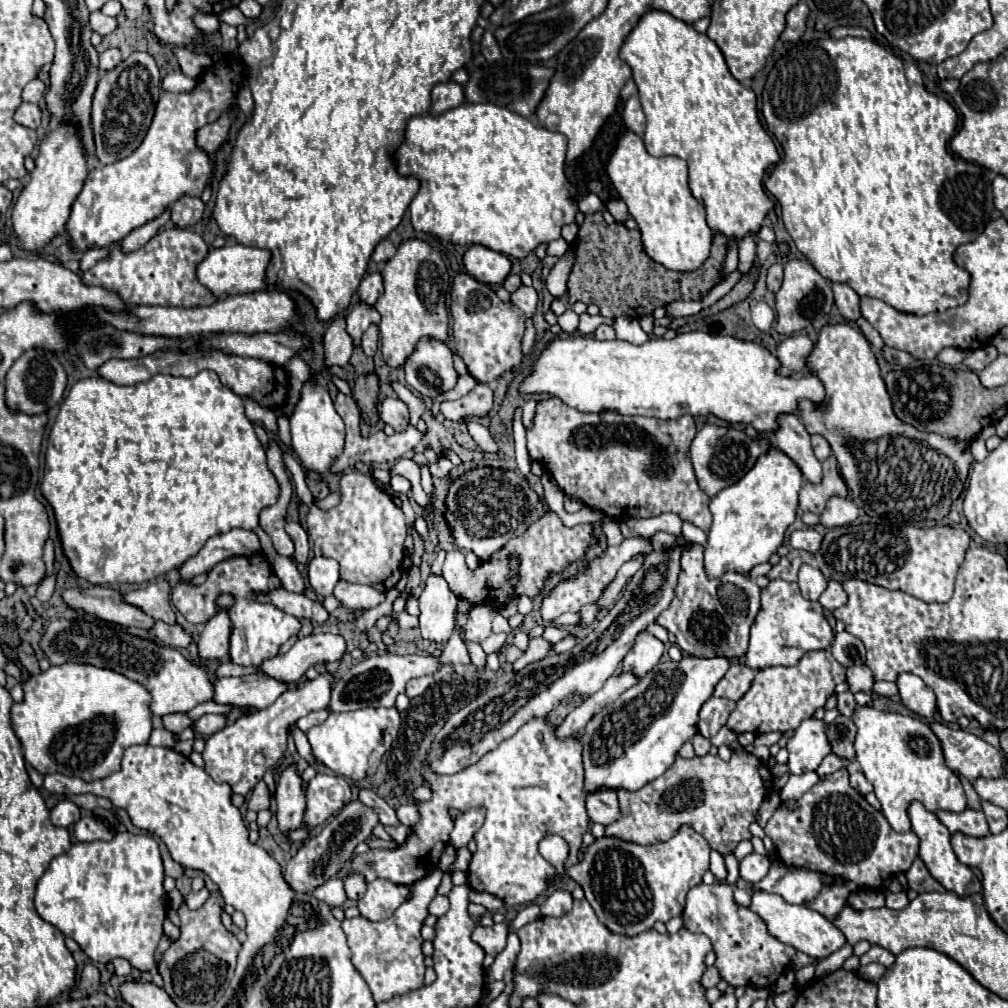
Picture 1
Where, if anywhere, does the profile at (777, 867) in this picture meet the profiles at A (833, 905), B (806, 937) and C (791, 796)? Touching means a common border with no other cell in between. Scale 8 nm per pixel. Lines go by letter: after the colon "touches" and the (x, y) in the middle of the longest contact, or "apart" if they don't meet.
A: touches (811, 871)
B: touches (777, 895)
C: apart

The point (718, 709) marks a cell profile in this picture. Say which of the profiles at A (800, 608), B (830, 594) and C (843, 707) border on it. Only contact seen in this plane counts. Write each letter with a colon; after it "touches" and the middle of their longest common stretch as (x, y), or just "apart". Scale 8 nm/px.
A: apart
B: apart
C: apart

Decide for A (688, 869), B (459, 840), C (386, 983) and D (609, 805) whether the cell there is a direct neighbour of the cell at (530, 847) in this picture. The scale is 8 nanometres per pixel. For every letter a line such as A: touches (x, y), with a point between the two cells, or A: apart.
A: touches (571, 866)
B: touches (484, 817)
C: touches (423, 877)
D: touches (585, 808)

